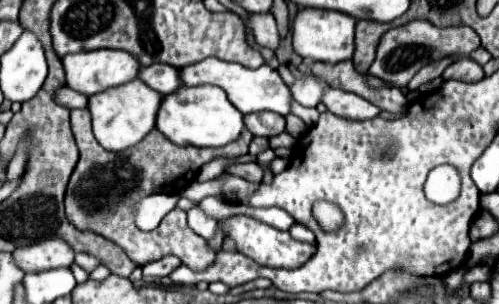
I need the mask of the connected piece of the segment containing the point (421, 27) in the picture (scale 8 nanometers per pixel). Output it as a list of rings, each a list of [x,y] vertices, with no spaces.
[[[410,20],[404,26],[392,28],[386,34],[382,34],[378,46],[376,46],[376,58],[370,64],[368,74],[390,82],[398,88],[404,88],[412,76],[426,64],[430,64],[432,60],[440,60],[444,56],[452,56],[452,54],[460,54],[460,56],[468,56],[472,50],[476,50],[480,46],[480,38],[478,34],[470,28],[470,26],[448,26],[448,28],[440,28],[430,24],[428,20]]]

